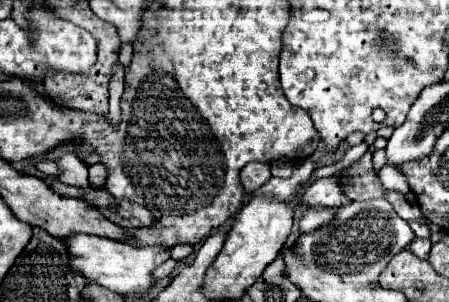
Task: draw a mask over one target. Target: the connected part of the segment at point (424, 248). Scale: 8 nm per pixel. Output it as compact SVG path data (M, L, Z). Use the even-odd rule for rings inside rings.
M414 239L408 249L410 249L416 257L420 257L420 259L428 259L430 247L432 247L432 243L430 243L428 239Z

